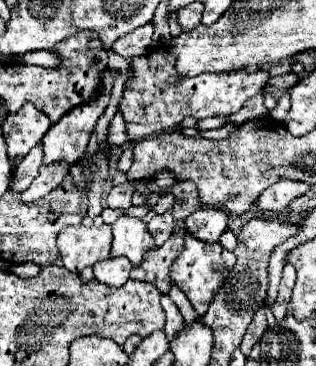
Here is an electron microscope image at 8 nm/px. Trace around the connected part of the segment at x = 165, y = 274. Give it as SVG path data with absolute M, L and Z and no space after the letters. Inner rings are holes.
M173 233L161 247L145 251L145 259L131 269L131 279L153 283L161 293L167 293L171 287L169 267L181 251L183 251L183 235Z

